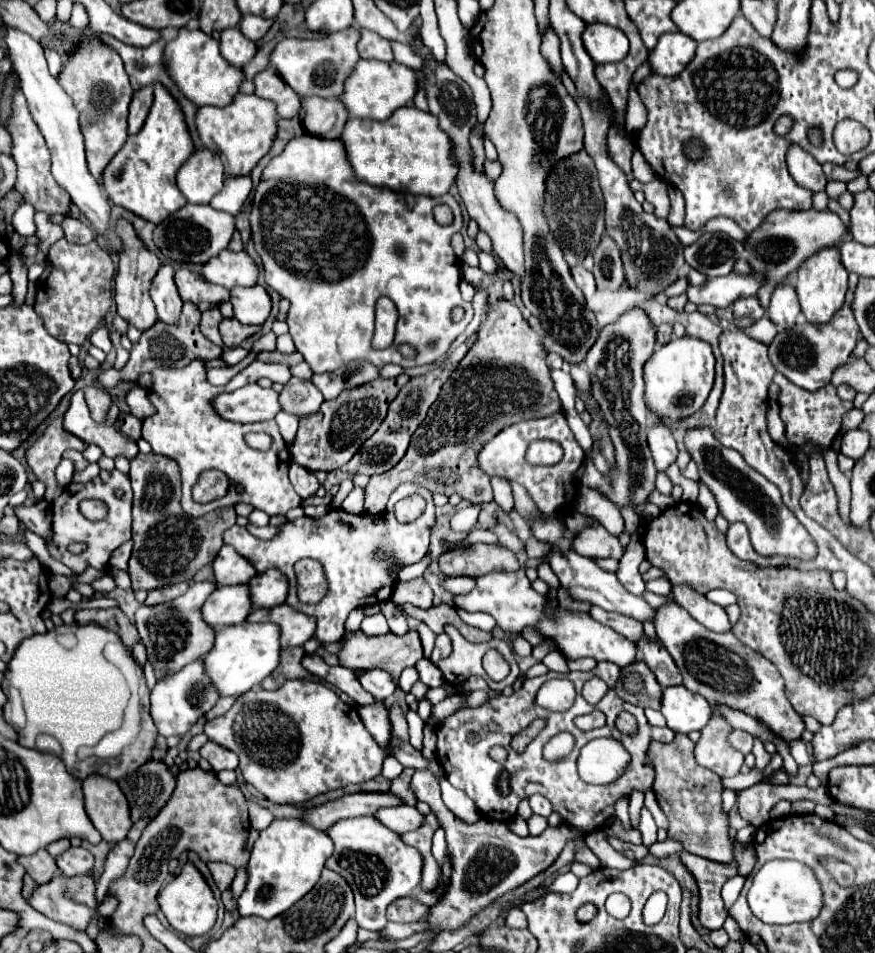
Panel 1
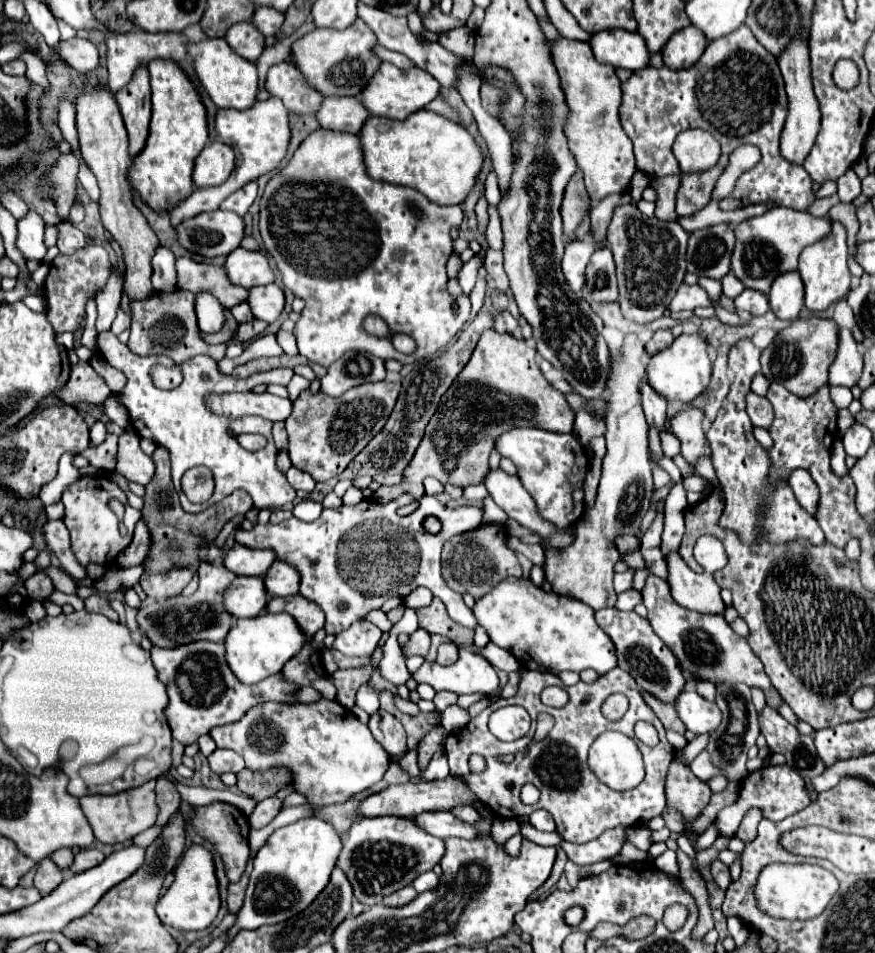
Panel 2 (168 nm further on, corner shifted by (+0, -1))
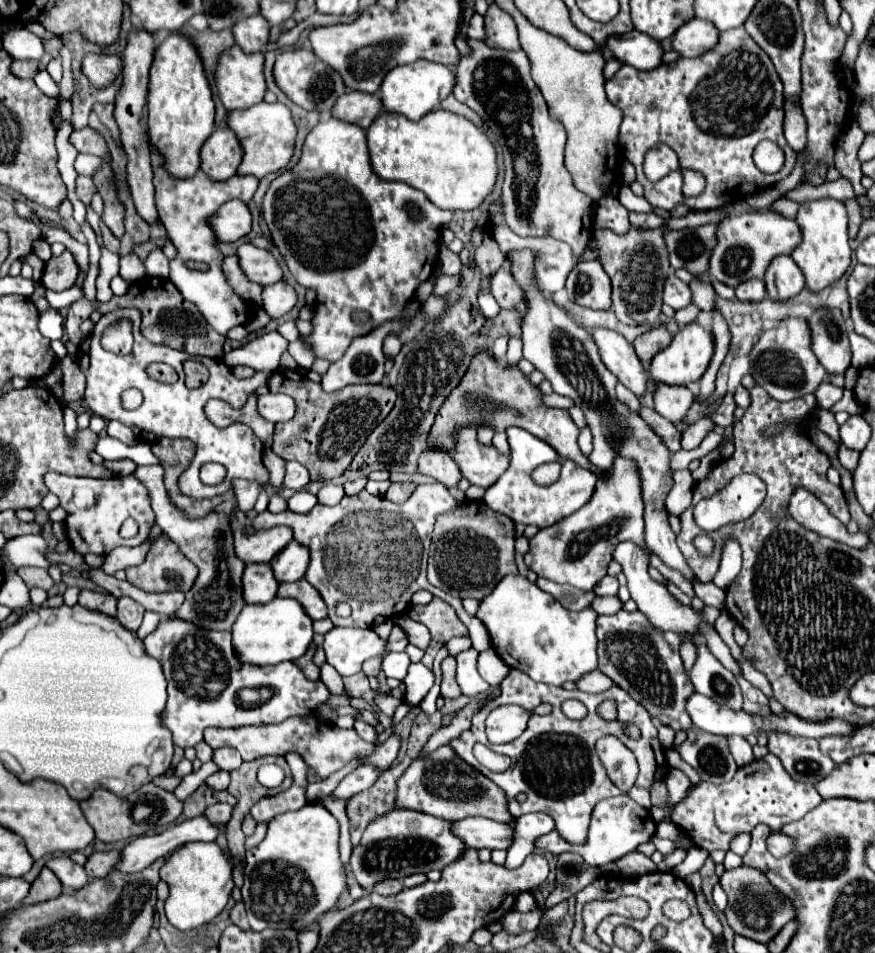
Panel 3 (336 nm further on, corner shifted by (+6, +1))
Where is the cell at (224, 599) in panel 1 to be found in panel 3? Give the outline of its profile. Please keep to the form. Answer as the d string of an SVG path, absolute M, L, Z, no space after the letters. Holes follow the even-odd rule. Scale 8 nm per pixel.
M247 565L241 583L243 583L243 599L249 605L269 603L275 597L275 589L279 587L269 565Z

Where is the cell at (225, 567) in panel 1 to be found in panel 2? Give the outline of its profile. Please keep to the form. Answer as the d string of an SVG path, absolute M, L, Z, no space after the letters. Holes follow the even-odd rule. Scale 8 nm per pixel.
M235 543L227 551L225 567L231 569L237 575L265 575L271 563L277 559L275 551L265 551L265 549L251 549L245 545Z

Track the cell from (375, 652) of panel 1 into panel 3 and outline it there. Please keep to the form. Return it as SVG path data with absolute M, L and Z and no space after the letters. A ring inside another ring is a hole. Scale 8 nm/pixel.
M405 613L393 617L393 623L399 625L399 627L407 633L411 645L415 645L415 647L419 647L419 649L427 649L427 645L429 645L429 641L431 641L431 635L429 635L429 631L423 627L423 623L417 623L417 621L409 619Z

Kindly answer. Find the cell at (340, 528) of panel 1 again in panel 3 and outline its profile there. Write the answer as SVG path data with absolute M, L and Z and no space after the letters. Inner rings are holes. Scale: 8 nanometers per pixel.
M431 483L417 485L413 495L403 505L395 505L385 497L375 497L367 491L361 491L355 497L343 497L341 503L337 503L335 507L319 503L307 515L299 515L293 511L283 511L275 515L271 511L263 511L253 519L251 527L255 531L265 531L285 525L293 531L293 539L309 549L311 559L305 579L319 591L319 595L327 603L329 619L333 621L335 627L365 629L373 625L373 617L377 615L383 617L393 617L395 613L401 615L407 611L411 595L415 591L425 589L441 597L455 609L457 617L469 629L473 647L477 651L485 651L491 647L485 625L463 609L461 599L443 593L441 589L433 587L427 581L427 553L435 519L455 509L457 501L449 495L447 487L441 483ZM325 557L329 561L329 575L325 567ZM353 597L361 597L361 603ZM337 601L347 601L351 605L353 609L351 617L341 619L335 615Z

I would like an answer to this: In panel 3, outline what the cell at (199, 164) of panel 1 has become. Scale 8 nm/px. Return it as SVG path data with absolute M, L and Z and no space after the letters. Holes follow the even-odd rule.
M217 127L201 147L199 169L213 181L225 181L235 175L243 157L241 151L243 149L235 133L231 133L229 127Z

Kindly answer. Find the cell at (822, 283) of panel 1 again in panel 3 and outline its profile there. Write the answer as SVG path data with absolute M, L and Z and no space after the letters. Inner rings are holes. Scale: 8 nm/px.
M835 199L807 201L807 203L801 203L801 209L795 221L799 223L803 231L803 241L797 245L791 257L803 271L805 287L813 293L819 293L825 287L839 281L843 273L849 269L851 247L849 247L849 237L847 237L847 211L845 211L845 205L841 205Z

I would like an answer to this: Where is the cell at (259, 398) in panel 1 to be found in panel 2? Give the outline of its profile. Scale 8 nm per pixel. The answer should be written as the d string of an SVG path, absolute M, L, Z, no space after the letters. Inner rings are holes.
M229 393L229 395L209 395L209 407L215 413L227 417L241 417L241 415L259 415L269 421L285 421L293 405L289 399L275 397L271 393Z

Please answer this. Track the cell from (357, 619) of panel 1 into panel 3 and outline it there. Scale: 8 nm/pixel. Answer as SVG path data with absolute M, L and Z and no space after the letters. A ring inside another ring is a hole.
M275 597L267 605L245 605L233 625L233 649L247 665L275 665L299 659L313 641L313 627L307 613L295 599Z

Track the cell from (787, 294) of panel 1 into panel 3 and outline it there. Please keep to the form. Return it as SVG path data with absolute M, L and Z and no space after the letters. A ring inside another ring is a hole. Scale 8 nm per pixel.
M779 255L765 273L765 287L771 301L789 301L805 287L803 273L799 273L791 257Z

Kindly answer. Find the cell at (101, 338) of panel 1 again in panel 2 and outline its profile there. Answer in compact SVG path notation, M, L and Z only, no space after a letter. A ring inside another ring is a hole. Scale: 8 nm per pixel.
M111 331L107 333L99 333L99 339L97 339L97 347L99 347L99 353L103 355L105 363L123 371L125 377L127 377L127 385L123 387L123 391L117 393L117 399L121 405L125 405L125 409L129 411L129 419L131 419L131 425L133 429L143 437L143 439L149 439L165 449L169 449L171 453L171 463L173 463L173 469L171 469L171 477L173 477L173 483L175 483L175 489L179 493L179 499L181 499L181 507L187 511L187 513L199 513L211 505L215 505L217 501L225 499L227 495L231 495L235 489L243 489L251 495L253 499L253 505L257 509L277 509L277 507L283 507L287 503L291 503L295 499L295 489L289 487L289 481L285 479L283 473L279 473L279 469L275 467L275 461L277 461L277 449L275 449L275 443L273 443L273 437L271 437L271 421L267 419L255 419L255 417L249 417L249 419L227 419L227 417L221 417L213 411L209 411L205 405L203 405L203 399L207 393L233 393L233 391L239 391L239 393L245 393L245 391L253 391L253 387L257 385L287 385L293 377L293 371L291 369L271 369L271 371L265 371L265 373L255 373L247 379L235 379L233 375L223 375L217 367L217 361L207 357L207 355L197 355L189 361L183 363L183 383L173 389L173 391L163 391L163 389L157 389L149 377L149 369L151 365L155 363L161 363L161 365L167 365L167 367L173 367L173 359L169 359L167 355L149 355L149 357L139 357L135 353L131 353L131 349L121 343L117 339L117 335L113 335ZM201 375L209 375L207 381L203 381ZM227 431L235 431L235 435L241 435L241 433L263 433L267 437L267 447L263 451L247 451L243 449L235 437L231 437ZM195 465L203 465L207 469L211 469L213 473L213 479L215 479L215 493L213 497L207 501L207 503L201 503L201 505L195 505L191 503L183 491L181 491L181 475L195 467Z

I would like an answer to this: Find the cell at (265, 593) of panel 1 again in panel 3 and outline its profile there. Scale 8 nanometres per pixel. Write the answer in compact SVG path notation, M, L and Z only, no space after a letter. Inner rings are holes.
M291 541L281 553L277 553L277 557L269 565L279 583L293 583L305 575L307 557L309 557L307 549L297 541Z

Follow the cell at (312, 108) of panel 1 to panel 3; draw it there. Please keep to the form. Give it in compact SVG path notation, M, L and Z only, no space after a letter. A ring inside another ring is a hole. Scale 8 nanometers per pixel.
M349 91L335 101L331 115L339 121L367 129L367 125L371 125L371 121L377 117L381 109L383 105L379 105L379 95Z

